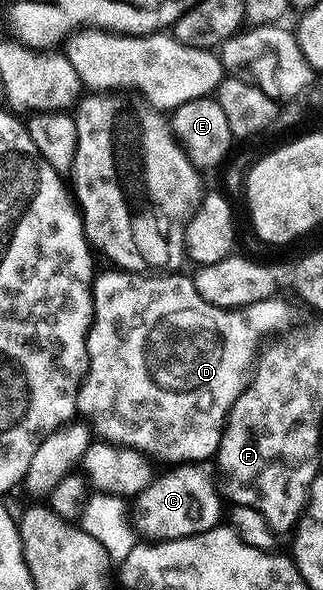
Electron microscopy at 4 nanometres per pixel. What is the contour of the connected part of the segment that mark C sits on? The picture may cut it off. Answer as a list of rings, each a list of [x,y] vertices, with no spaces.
[[[175,463],[163,474],[152,476],[151,482],[133,499],[133,528],[140,538],[148,542],[172,541],[189,535],[204,533],[216,528],[219,521],[219,489],[215,486],[216,474],[207,463]]]

